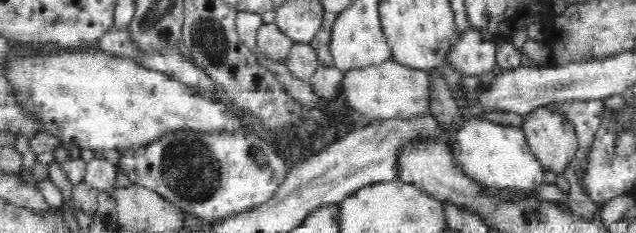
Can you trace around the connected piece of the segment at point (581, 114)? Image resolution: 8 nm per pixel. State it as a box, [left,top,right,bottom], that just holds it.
[541,99,604,163]

